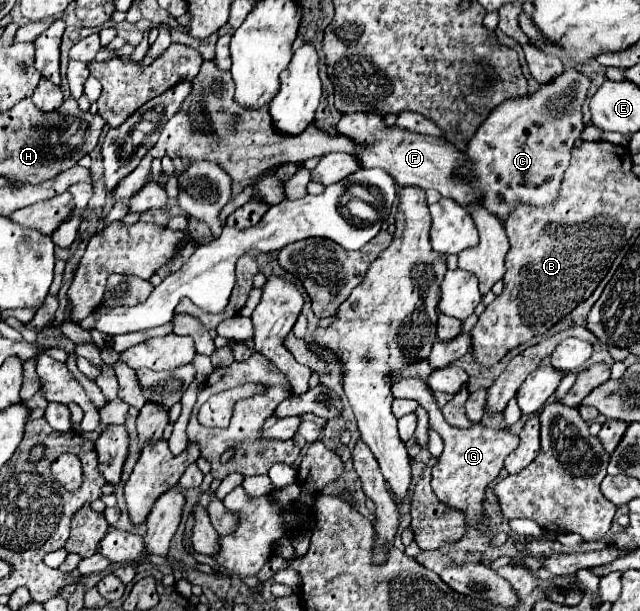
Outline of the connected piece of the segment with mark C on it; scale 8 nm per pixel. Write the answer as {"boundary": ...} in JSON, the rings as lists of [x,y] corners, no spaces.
{"boundary":[[[569,70],[535,94],[503,102],[489,114],[467,148],[471,182],[481,190],[485,210],[503,220],[519,202],[547,206],[559,196],[573,142],[585,128],[581,106],[589,84],[587,76]]]}

